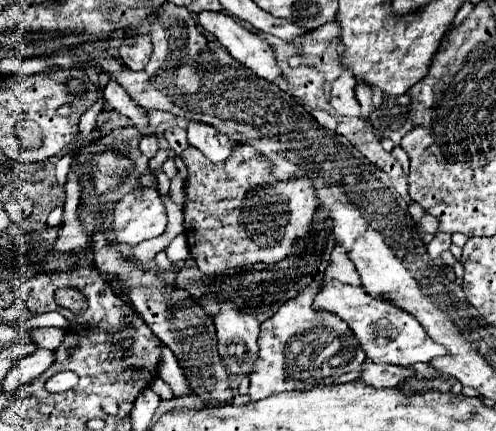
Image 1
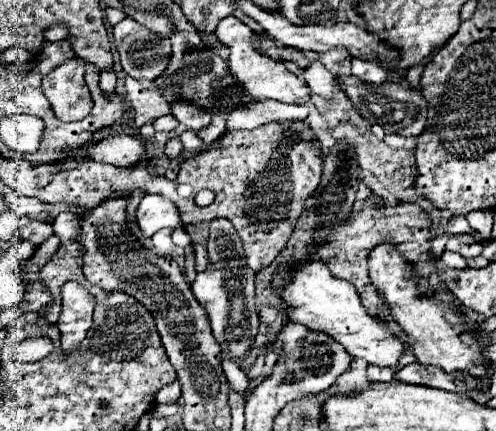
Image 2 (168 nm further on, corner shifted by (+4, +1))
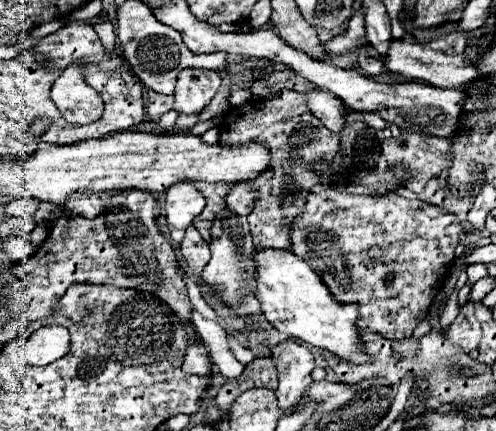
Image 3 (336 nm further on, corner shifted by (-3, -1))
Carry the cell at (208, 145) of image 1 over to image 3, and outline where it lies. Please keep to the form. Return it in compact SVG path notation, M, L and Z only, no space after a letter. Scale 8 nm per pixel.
M193 70L179 74L175 88L177 114L201 114L221 86L221 76L213 70Z

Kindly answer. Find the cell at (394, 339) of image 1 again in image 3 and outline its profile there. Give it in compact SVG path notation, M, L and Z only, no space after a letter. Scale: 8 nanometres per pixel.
M289 250L255 252L257 258L257 296L265 318L283 334L299 338L311 346L329 350L353 364L371 362L365 342L359 336L359 304L343 304L333 298L319 274L299 256Z

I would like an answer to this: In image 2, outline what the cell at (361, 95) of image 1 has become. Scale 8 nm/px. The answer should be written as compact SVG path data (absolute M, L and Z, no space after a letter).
M352 58L352 74L362 78L364 82L372 82L372 84L384 84L384 80L390 78L390 72L372 64L372 62L366 62L366 60L360 60L360 58Z

